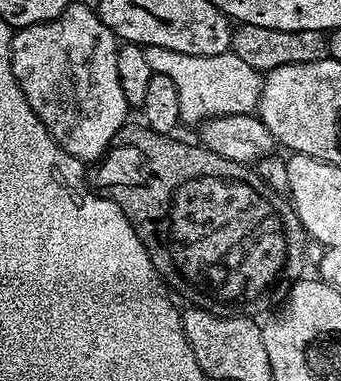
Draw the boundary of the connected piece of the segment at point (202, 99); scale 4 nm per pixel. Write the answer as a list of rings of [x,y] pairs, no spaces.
[[[169,47],[145,48],[145,60],[149,62],[152,73],[169,75],[177,86],[181,102],[181,118],[184,122],[202,123],[208,117],[224,117],[238,113],[250,113],[258,106],[259,93],[263,90],[260,70],[249,67],[237,59],[233,52],[221,55],[181,55],[181,51],[169,51]]]

